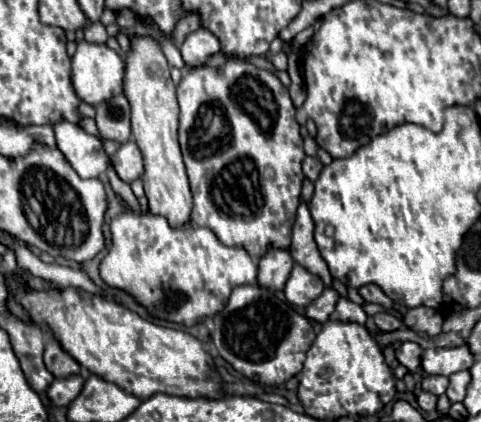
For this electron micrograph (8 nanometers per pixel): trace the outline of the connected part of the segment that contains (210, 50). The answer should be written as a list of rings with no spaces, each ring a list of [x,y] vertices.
[[[198,28],[192,34],[188,34],[184,44],[180,46],[182,60],[188,68],[206,64],[210,56],[218,54],[218,50],[220,50],[220,42],[216,40],[216,36],[212,36],[212,32],[204,32],[204,28]]]

